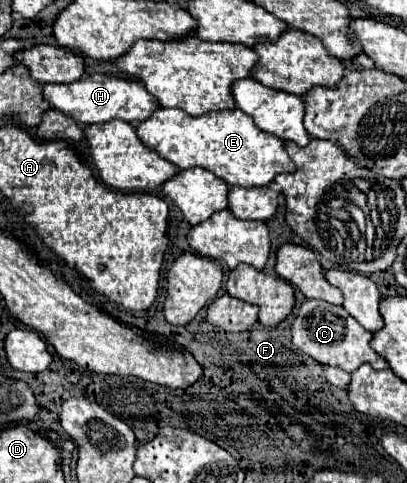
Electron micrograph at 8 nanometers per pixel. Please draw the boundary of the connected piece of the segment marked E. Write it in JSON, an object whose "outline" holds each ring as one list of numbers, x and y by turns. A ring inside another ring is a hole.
{"outline":[[159,109,147,121,137,125,137,135,147,147,157,149,161,157,171,161,177,169,203,167,229,185,265,187,275,175,295,171,293,161,285,151,285,143,275,135,259,131,253,119,239,109,213,111,201,117,191,117,181,109]]}

